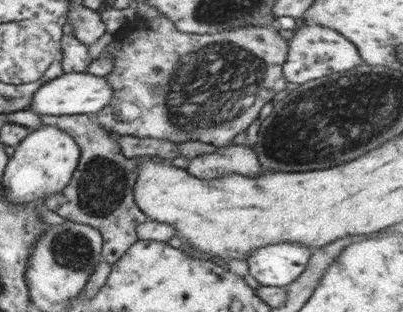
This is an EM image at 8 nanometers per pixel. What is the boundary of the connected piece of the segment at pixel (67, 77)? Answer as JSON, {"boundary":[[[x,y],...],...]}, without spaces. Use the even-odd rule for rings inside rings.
{"boundary":[[[64,72],[56,79],[40,86],[33,93],[28,110],[37,113],[39,116],[91,115],[101,112],[103,108],[107,107],[112,96],[112,86],[105,80],[105,77],[97,77],[84,72]]]}

